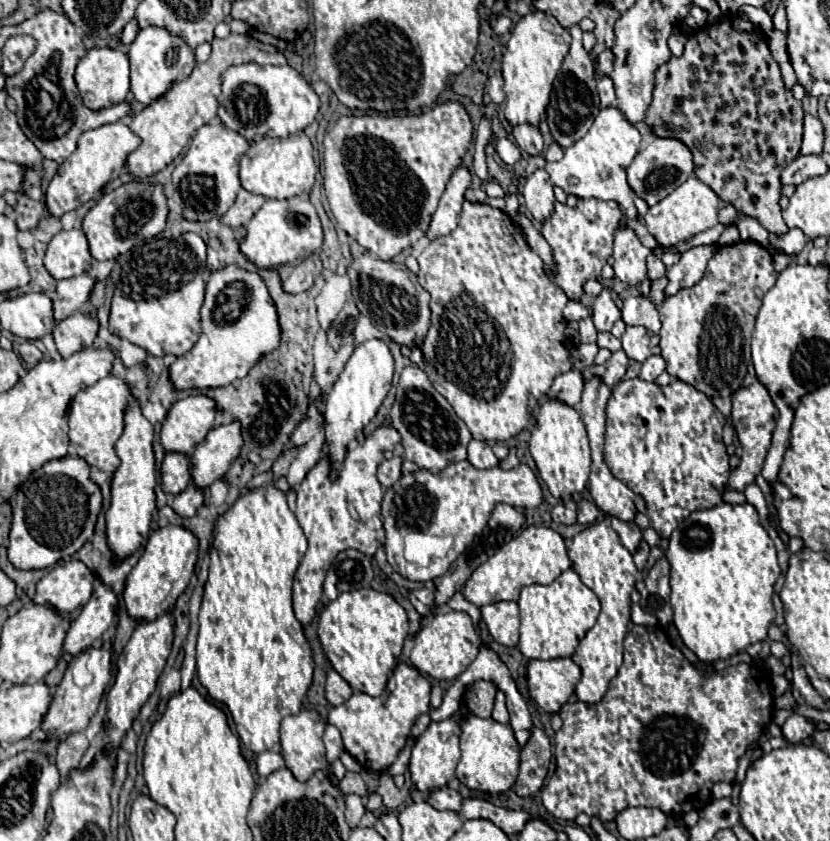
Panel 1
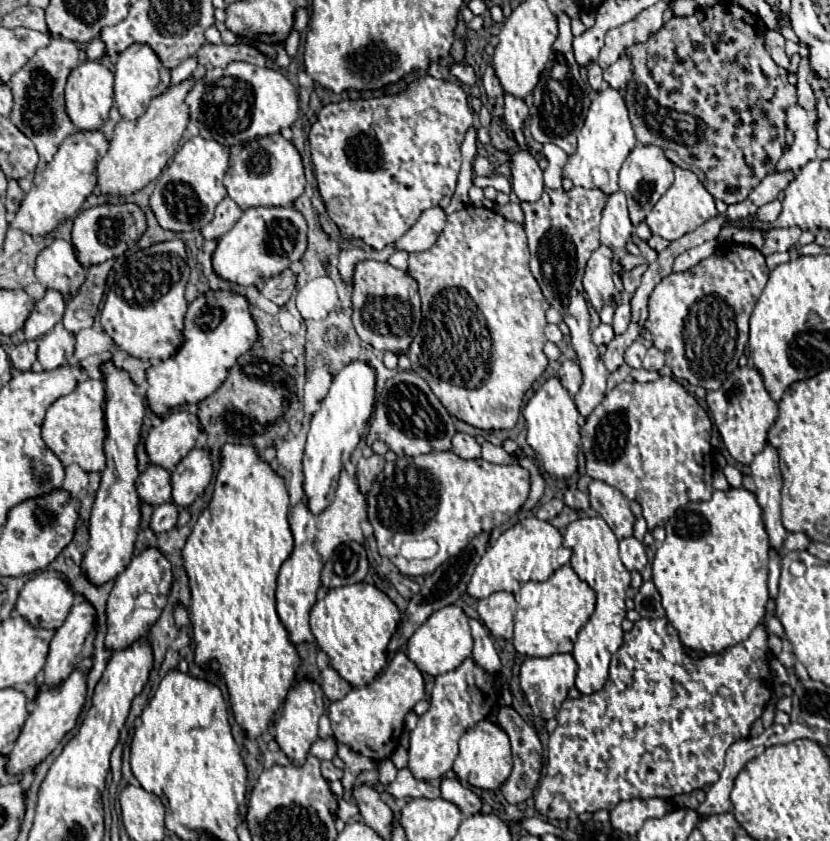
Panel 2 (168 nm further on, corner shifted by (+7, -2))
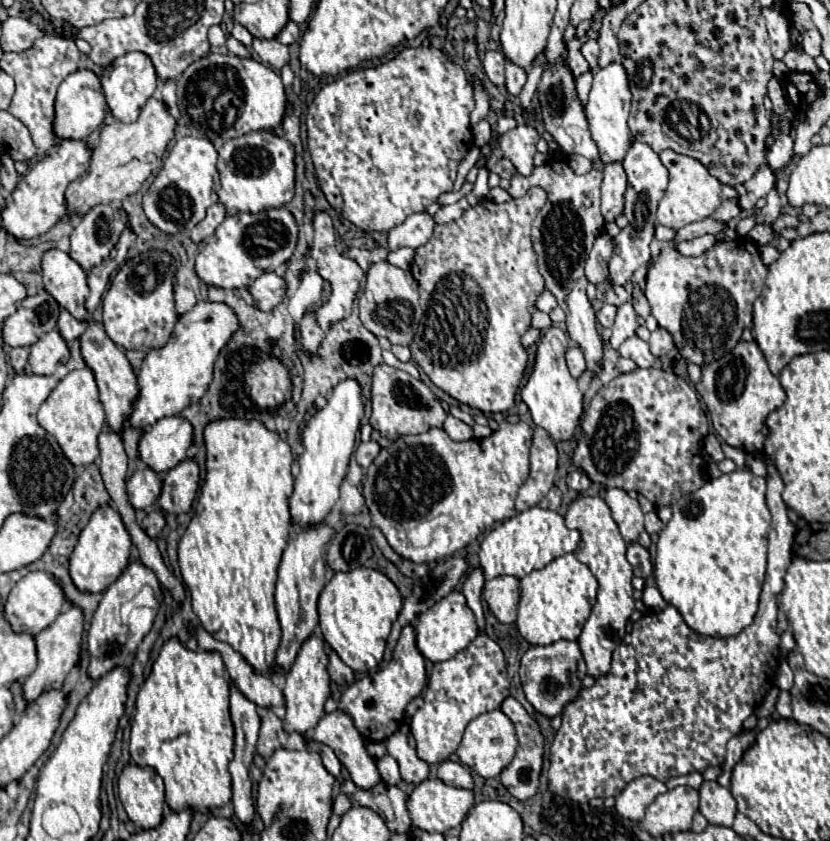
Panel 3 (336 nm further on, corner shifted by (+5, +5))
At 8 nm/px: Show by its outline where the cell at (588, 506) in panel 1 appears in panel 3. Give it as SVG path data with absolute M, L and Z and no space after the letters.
M575 471L575 473L569 473L567 475L567 485L571 487L571 489L575 489L575 491L587 491L589 489L589 485L591 485L591 481L589 481L589 477L585 475L585 473L581 473L581 471Z

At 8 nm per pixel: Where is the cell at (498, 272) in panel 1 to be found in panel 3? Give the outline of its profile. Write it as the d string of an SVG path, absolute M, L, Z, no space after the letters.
M533 187L525 197L507 203L483 199L475 207L469 207L457 221L437 225L433 237L415 249L411 271L419 283L423 319L409 345L411 355L439 389L483 413L505 413L515 405L515 395L529 361L521 337L531 327L537 297L545 291L529 235L531 221L543 205L545 191L541 187Z

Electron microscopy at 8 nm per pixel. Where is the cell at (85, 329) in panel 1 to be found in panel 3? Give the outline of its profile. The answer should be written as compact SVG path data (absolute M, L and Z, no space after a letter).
M57 329L43 335L37 343L31 345L31 371L35 375L53 375L61 363L67 363L69 347Z

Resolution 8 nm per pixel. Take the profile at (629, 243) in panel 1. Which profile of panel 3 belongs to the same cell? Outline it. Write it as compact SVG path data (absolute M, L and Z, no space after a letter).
M611 163L605 167L605 177L601 185L601 215L605 223L615 223L615 219L623 213L625 205L625 189L627 189L627 177L621 163Z

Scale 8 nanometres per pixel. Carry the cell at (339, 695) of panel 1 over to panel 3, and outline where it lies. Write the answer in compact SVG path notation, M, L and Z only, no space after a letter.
M335 651L329 653L329 675L331 675L331 681L335 681L339 687L347 687L355 681L355 673L339 659L339 655Z

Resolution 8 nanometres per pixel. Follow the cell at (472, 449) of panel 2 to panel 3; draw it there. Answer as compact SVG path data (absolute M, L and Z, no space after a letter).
M451 413L447 415L447 421L443 425L445 433L453 439L453 441L471 441L473 439L473 429L469 425L465 425L463 421L455 419Z

